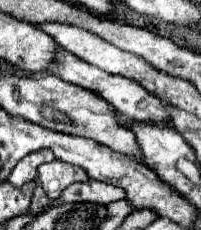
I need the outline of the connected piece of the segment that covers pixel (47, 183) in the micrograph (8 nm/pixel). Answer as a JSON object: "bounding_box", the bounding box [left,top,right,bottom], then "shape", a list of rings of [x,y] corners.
{"bounding_box":[38,160,88,200],"shape":[[[52,160],[38,168],[38,180],[40,180],[46,196],[50,200],[56,200],[56,196],[62,194],[62,190],[68,188],[70,184],[86,182],[88,174],[78,166],[70,166],[62,160]]]}

